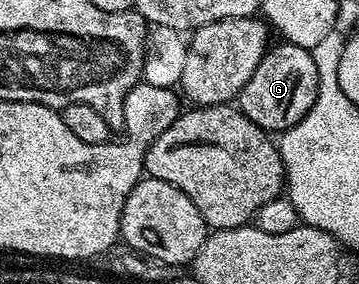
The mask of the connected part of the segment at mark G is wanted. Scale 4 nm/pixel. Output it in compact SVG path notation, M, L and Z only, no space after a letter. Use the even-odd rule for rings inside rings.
M287 41L271 46L237 96L241 112L269 133L282 133L309 112L317 97L318 71L311 50Z

